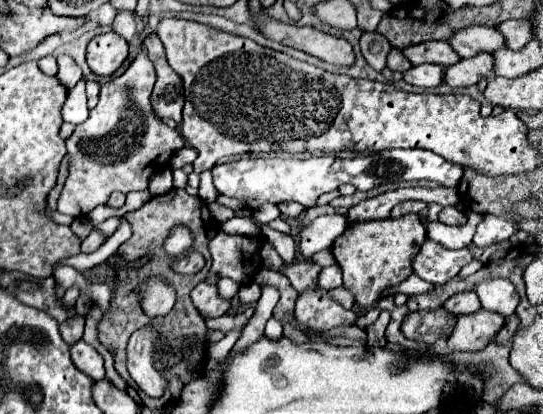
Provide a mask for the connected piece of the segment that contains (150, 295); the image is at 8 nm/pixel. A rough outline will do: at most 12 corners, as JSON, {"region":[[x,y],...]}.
{"region":[[149,278],[141,306],[151,318],[165,316],[175,290],[163,278]]}

